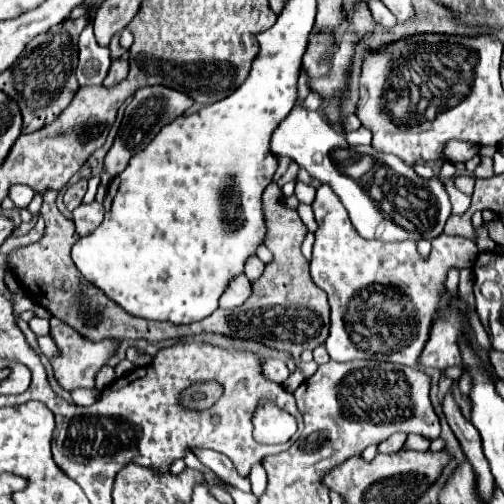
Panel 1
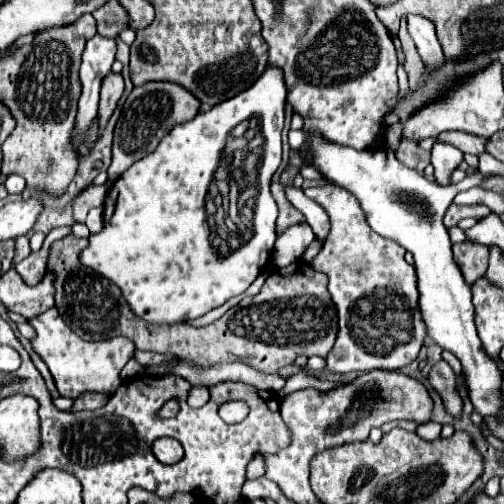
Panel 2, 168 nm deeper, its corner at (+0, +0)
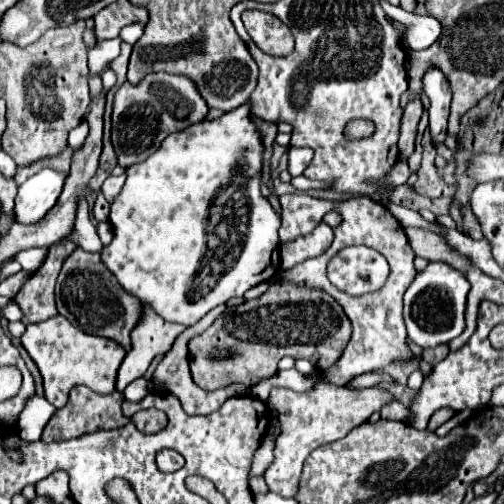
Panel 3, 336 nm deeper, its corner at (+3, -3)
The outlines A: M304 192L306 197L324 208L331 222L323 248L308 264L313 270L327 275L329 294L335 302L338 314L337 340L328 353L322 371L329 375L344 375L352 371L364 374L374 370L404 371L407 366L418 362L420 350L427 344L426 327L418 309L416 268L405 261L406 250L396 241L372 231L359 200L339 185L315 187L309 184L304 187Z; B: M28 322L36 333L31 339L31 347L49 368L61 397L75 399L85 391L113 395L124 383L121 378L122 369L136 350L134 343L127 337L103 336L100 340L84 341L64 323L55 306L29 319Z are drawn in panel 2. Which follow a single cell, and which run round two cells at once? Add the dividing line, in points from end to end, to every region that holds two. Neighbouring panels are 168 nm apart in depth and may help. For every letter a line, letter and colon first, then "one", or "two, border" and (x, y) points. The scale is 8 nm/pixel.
A: one
B: one

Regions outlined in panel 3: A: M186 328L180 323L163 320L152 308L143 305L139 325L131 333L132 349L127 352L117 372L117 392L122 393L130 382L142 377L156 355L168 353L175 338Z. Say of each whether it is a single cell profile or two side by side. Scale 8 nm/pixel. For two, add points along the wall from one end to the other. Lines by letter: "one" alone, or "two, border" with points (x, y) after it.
A: one

